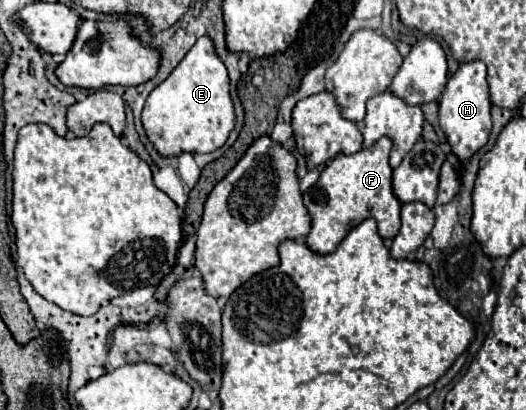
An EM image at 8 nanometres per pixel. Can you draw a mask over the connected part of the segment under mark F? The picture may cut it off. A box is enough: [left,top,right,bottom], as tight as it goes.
[304,136,402,254]

